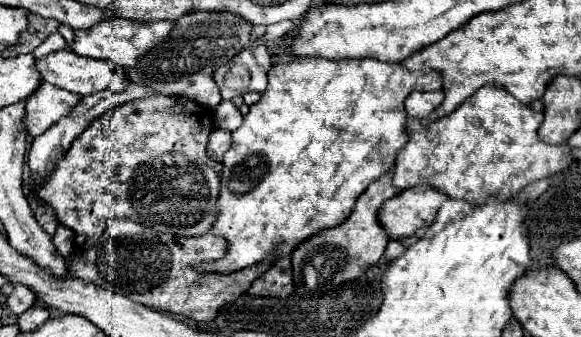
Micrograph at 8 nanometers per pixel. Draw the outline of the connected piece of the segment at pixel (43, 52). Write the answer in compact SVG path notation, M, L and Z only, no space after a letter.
M55 32L51 34L43 43L41 43L34 51L33 54L35 58L42 58L43 56L47 56L51 52L56 52L67 47L67 43L65 39L59 34L59 32Z

